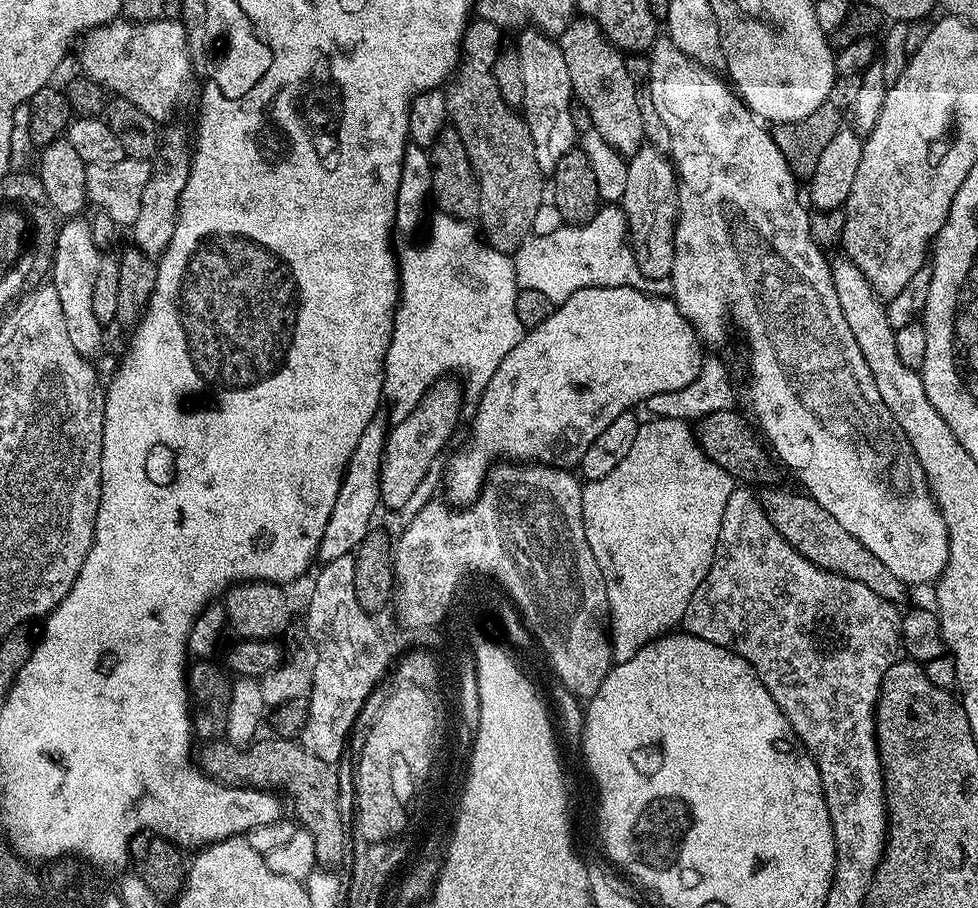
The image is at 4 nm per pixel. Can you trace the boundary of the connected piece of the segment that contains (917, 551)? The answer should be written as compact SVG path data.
M667 38L657 39L650 49L648 56L648 78L646 90L654 102L654 110L658 110L658 118L666 122L666 130L670 130L672 139L671 159L676 169L676 233L674 234L674 266L672 267L671 299L676 301L678 310L689 322L692 329L705 345L720 344L728 336L728 312L732 312L732 320L744 331L748 339L748 376L752 381L748 384L748 396L752 399L752 412L756 415L755 423L760 423L759 431L763 439L770 445L775 459L780 460L796 472L798 479L804 483L803 491L834 518L846 530L846 534L854 534L878 562L882 562L894 573L901 584L935 585L944 573L944 567L948 561L948 531L946 522L942 518L940 509L936 506L936 499L932 491L928 489L928 483L924 477L922 466L898 422L894 422L894 414L886 410L886 402L882 402L882 394L878 394L878 386L874 386L874 374L870 374L870 366L866 366L866 358L862 358L862 350L858 350L858 342L842 314L842 306L838 302L838 292L834 290L832 281L832 268L825 253L812 236L811 222L809 220L809 209L802 199L802 188L796 176L786 166L786 158L782 158L782 150L774 142L771 131L752 111L744 105L743 100L736 95L735 91L723 79L719 80L717 73L699 64L694 58L682 54L678 46L672 44Z

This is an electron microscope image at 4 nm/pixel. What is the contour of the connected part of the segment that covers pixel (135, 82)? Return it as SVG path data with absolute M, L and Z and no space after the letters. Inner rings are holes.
M117 18L102 27L89 29L81 41L80 70L100 87L114 91L111 93L123 100L134 102L134 106L150 114L153 121L162 124L171 116L174 106L188 101L194 92L194 69L188 53L188 28L178 21L176 18L147 21Z

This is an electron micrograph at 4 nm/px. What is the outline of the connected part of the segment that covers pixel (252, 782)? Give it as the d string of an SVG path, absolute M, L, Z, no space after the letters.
M257 739L245 748L227 742L205 743L204 749L201 752L199 749L198 752L199 767L212 779L219 780L221 784L227 784L230 788L258 788L271 790L276 794L283 793L285 797L288 795L292 799L292 808L296 811L295 819L299 827L307 830L314 838L317 865L323 866L326 862L334 862L337 866L343 865L344 851L348 848L348 832L344 829L344 812L340 809L340 776L336 773L337 765L322 762L322 758L310 754L310 750L306 750L304 745L296 740L271 739Z

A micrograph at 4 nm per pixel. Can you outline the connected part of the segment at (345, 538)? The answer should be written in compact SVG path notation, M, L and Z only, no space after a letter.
M367 431L362 434L354 454L350 454L348 464L344 468L338 498L334 498L334 510L330 514L330 522L326 522L326 530L320 543L318 556L324 564L334 562L334 558L353 555L362 538L366 538L366 534L373 527L372 515L375 514L376 508L381 507L380 462L386 436L383 431L374 432Z

